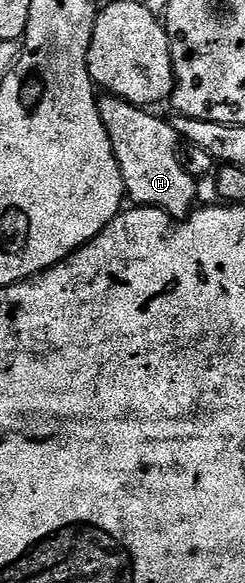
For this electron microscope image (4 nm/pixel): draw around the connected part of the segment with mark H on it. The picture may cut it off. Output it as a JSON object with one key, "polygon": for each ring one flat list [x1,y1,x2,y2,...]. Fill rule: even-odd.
{"polygon":[[119,96,98,97,101,122,109,134,113,154,119,163,123,190,132,205,160,208,176,220,186,220,196,207,196,177,190,176,181,162,181,137,170,119,154,116,154,111,131,104]]}

